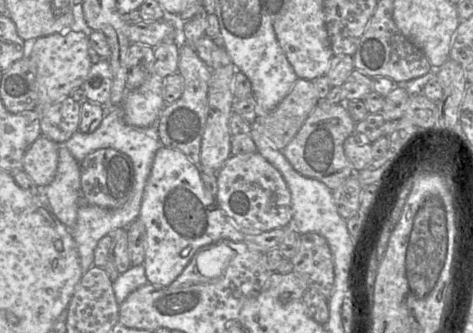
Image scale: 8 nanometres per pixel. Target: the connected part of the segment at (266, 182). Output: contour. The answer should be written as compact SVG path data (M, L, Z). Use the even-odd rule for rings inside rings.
M258 151L231 155L216 176L218 205L246 232L266 232L291 223L292 202L287 183L280 171Z

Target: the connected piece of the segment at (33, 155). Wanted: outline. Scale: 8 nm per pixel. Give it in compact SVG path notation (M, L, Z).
M40 135L24 154L22 169L40 188L49 185L58 166L59 144Z

